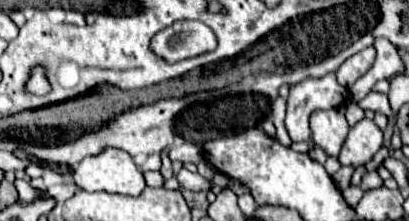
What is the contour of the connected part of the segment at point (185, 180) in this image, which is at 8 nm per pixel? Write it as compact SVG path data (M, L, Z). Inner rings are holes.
M185 167L177 173L177 179L179 179L179 183L181 183L185 189L191 189L191 191L209 191L211 185L213 185L213 183L205 181L199 173L191 173L191 171L187 171Z

